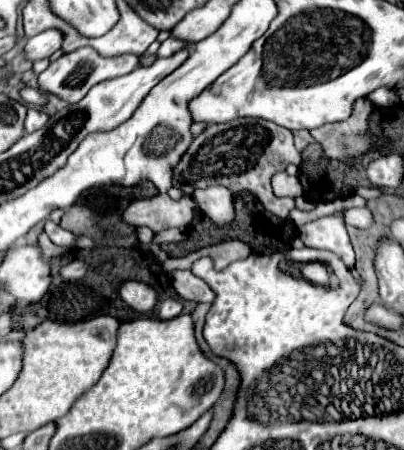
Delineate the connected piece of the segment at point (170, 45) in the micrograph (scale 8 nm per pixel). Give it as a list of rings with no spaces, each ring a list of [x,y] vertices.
[[[168,37],[168,39],[160,45],[160,49],[158,49],[156,57],[168,57],[172,51],[178,51],[182,45],[184,45],[182,41],[176,41],[176,39],[170,39],[170,37]]]

